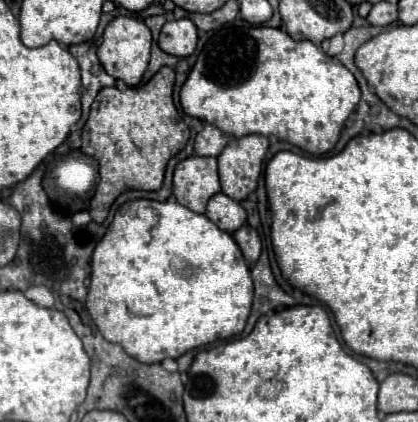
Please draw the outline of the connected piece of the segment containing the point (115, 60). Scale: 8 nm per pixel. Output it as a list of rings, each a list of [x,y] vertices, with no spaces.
[[[117,16],[113,22],[107,24],[103,32],[103,44],[97,48],[97,56],[109,76],[123,80],[129,86],[135,86],[139,84],[149,64],[149,50],[151,50],[151,30],[133,16]]]

